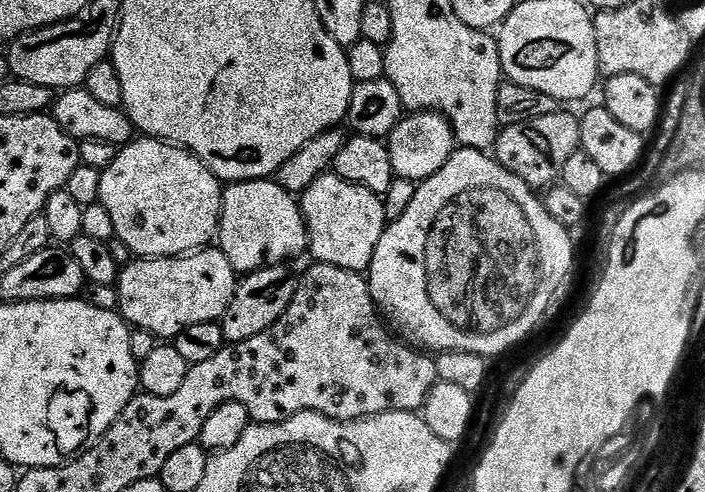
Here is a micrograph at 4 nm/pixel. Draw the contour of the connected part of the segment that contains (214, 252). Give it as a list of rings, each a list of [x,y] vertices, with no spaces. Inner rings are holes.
[[[209,246],[186,256],[163,256],[157,260],[136,258],[133,264],[124,264],[114,285],[117,292],[118,311],[133,329],[149,332],[153,338],[174,338],[186,330],[186,326],[198,326],[198,322],[215,324],[223,321],[226,310],[236,293],[238,273],[219,247]]]

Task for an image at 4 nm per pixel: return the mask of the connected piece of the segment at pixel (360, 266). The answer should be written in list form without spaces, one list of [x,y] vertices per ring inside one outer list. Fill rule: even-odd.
[[[325,174],[302,194],[302,211],[308,223],[308,252],[313,261],[367,273],[374,250],[378,250],[378,242],[382,242],[382,234],[390,223],[385,201],[377,193],[338,175]]]

